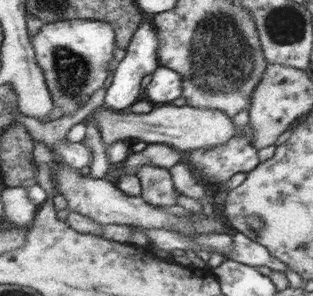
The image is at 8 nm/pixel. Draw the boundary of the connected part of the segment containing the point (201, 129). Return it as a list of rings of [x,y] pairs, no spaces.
[[[171,103],[155,105],[148,114],[117,112],[102,105],[93,110],[93,120],[101,133],[105,148],[119,140],[144,141],[148,145],[168,144],[180,151],[189,152],[200,148],[213,148],[231,138],[244,136],[250,138],[250,126],[243,125],[237,132],[232,118],[213,108],[193,108],[193,106],[173,106]]]

